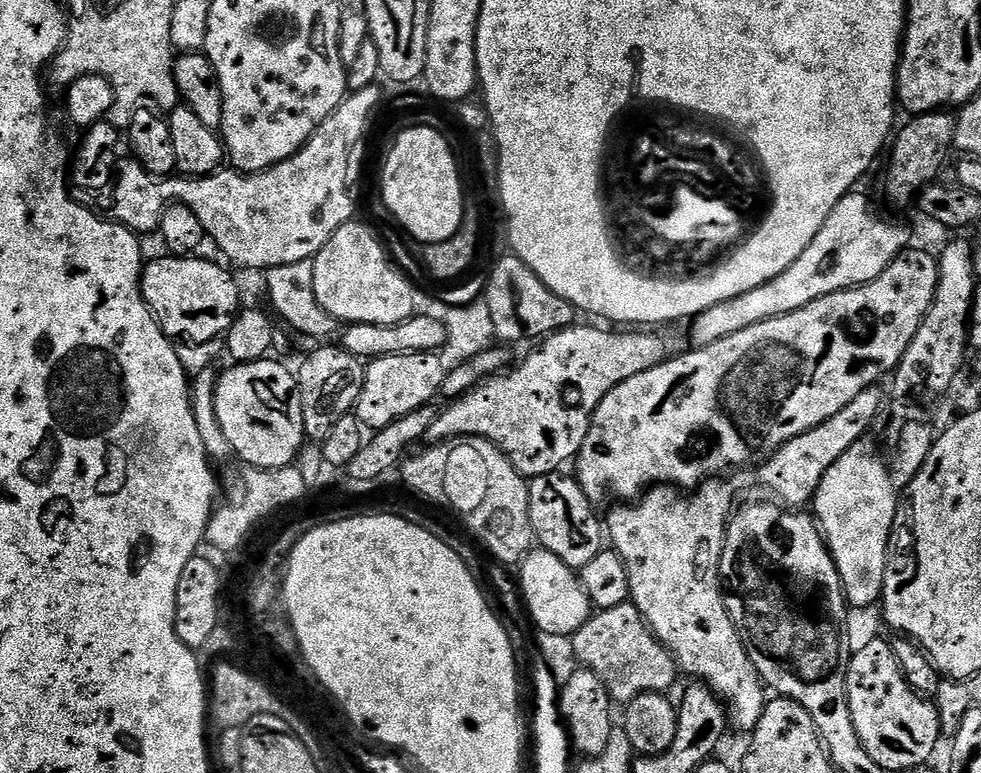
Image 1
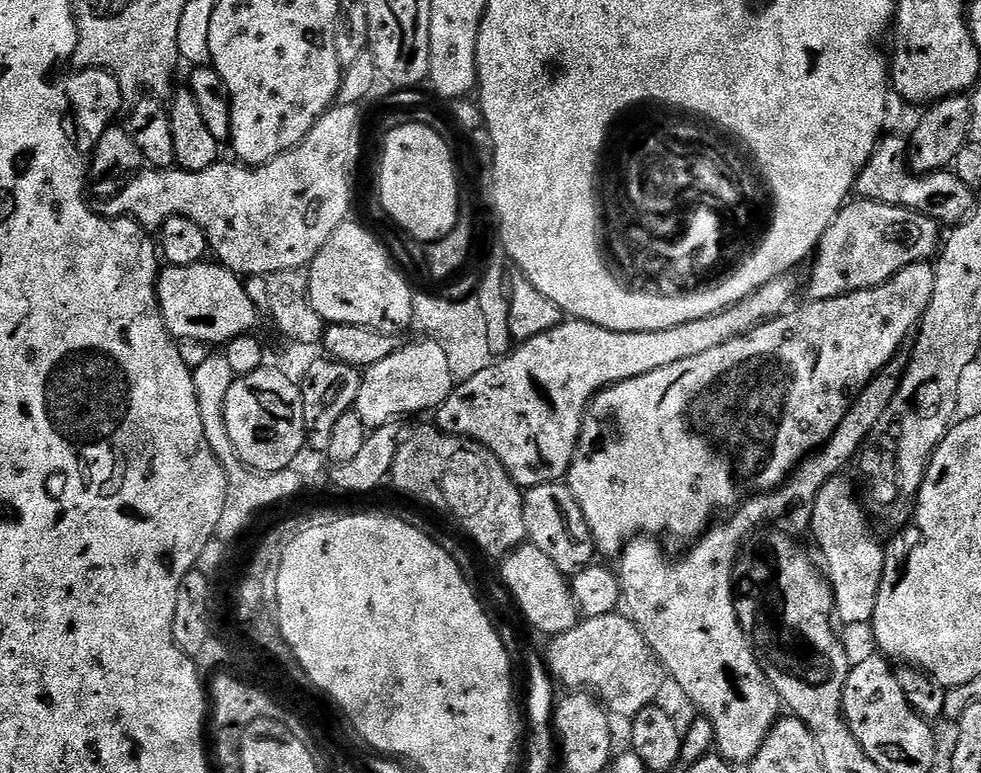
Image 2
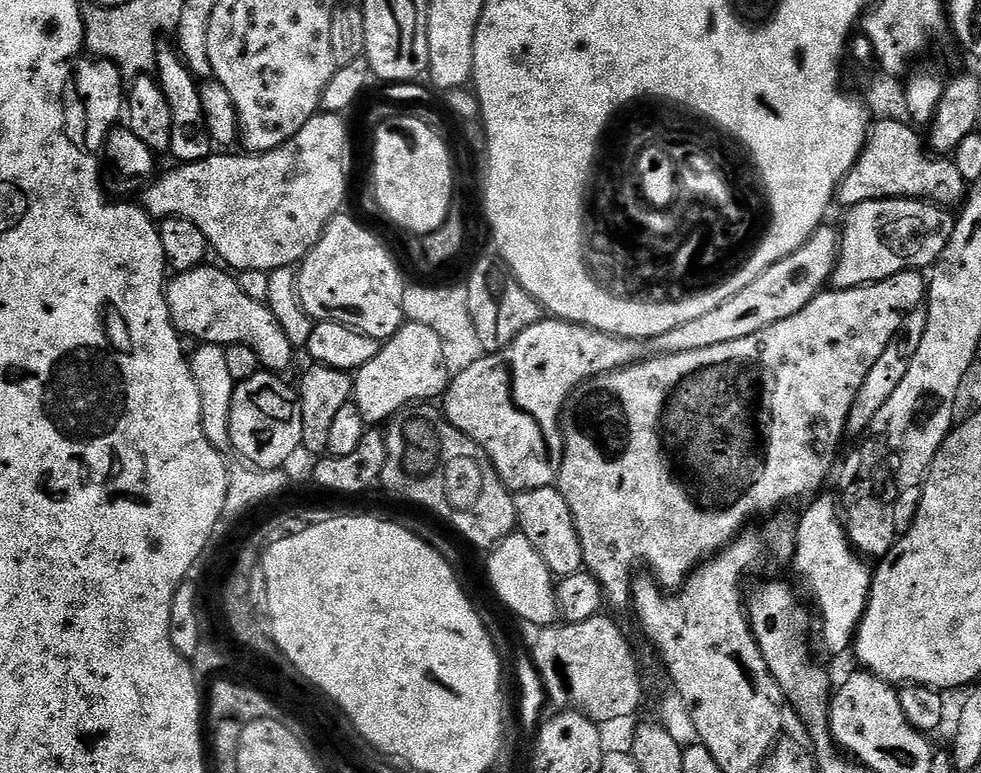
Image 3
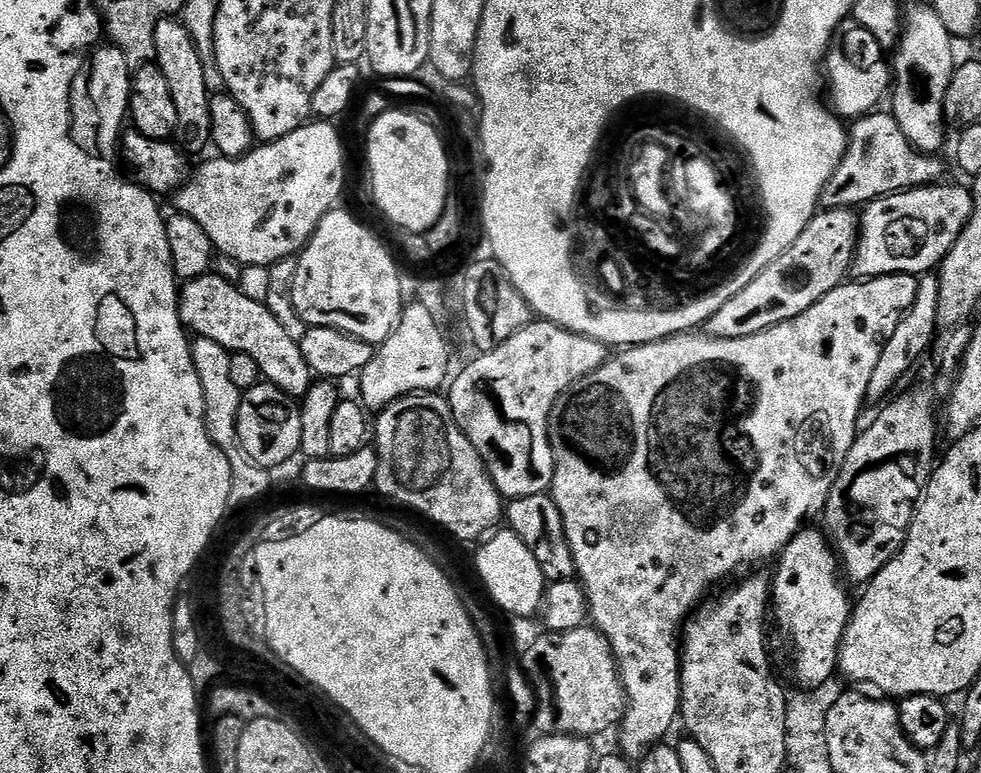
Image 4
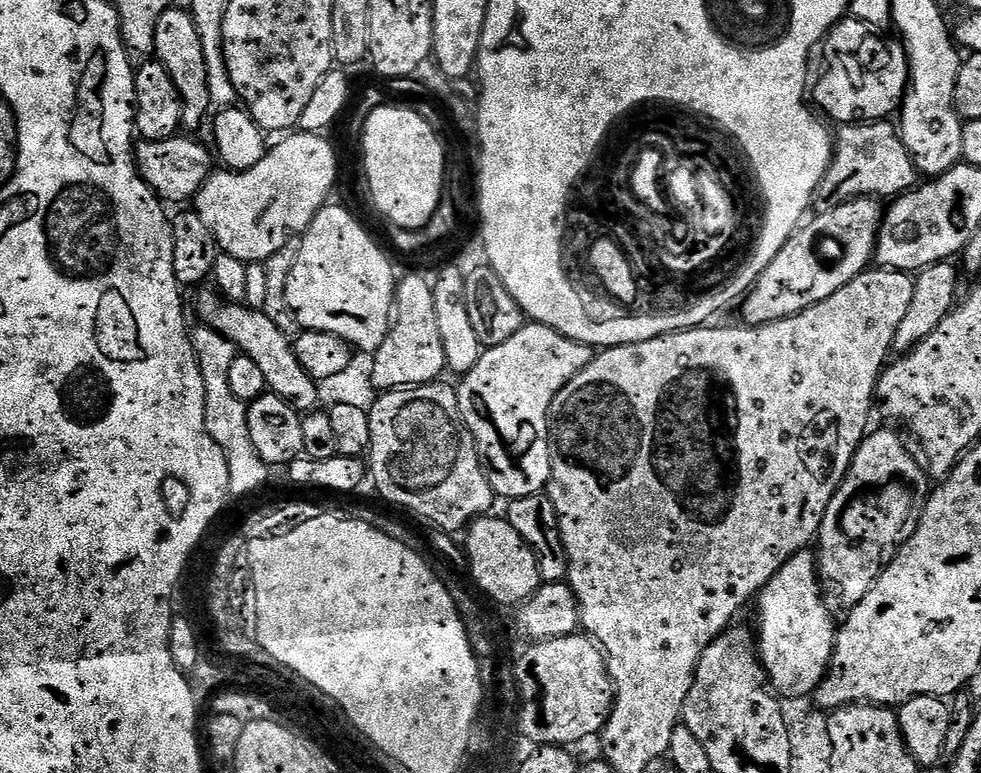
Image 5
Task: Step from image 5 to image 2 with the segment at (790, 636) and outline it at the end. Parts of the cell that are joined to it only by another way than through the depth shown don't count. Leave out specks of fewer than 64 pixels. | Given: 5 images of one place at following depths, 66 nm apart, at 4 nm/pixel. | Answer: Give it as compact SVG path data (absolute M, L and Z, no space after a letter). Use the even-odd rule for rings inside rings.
M836 475L824 483L822 490L818 490L812 511L810 536L816 539L824 555L823 567L826 569L828 583L832 585L832 597L836 599L834 612L839 623L845 626L871 621L884 573L884 548L876 541L868 525L870 516L858 499L858 492L844 478L843 475Z

